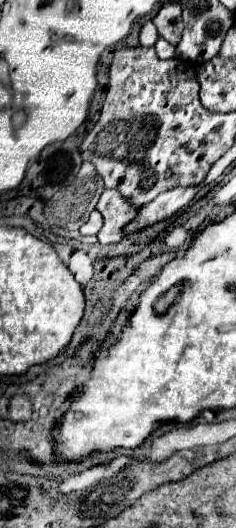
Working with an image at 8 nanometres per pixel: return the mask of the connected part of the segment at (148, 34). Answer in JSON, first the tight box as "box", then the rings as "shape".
{"box":[141,22,159,46],"shape":[[[145,22],[143,28],[141,28],[141,46],[155,46],[159,34],[153,26],[153,22]]]}

